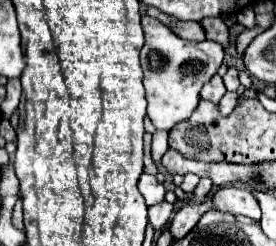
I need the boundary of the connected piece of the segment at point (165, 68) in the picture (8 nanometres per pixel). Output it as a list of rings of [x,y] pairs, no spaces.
[[[142,16],[144,46],[140,52],[140,64],[144,70],[144,88],[148,100],[148,118],[160,130],[170,130],[178,122],[188,120],[200,102],[200,88],[218,72],[224,62],[224,48],[212,40],[188,42],[178,38],[170,28],[156,18]]]

